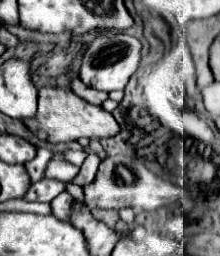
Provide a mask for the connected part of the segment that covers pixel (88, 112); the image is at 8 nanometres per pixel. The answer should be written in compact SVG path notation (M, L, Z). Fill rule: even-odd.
M42 88L40 90L40 102L38 102L38 114L28 120L32 122L32 132L46 142L70 142L78 138L110 138L120 132L118 122L110 112L104 112L102 106L94 106L78 98L72 90L64 88Z

